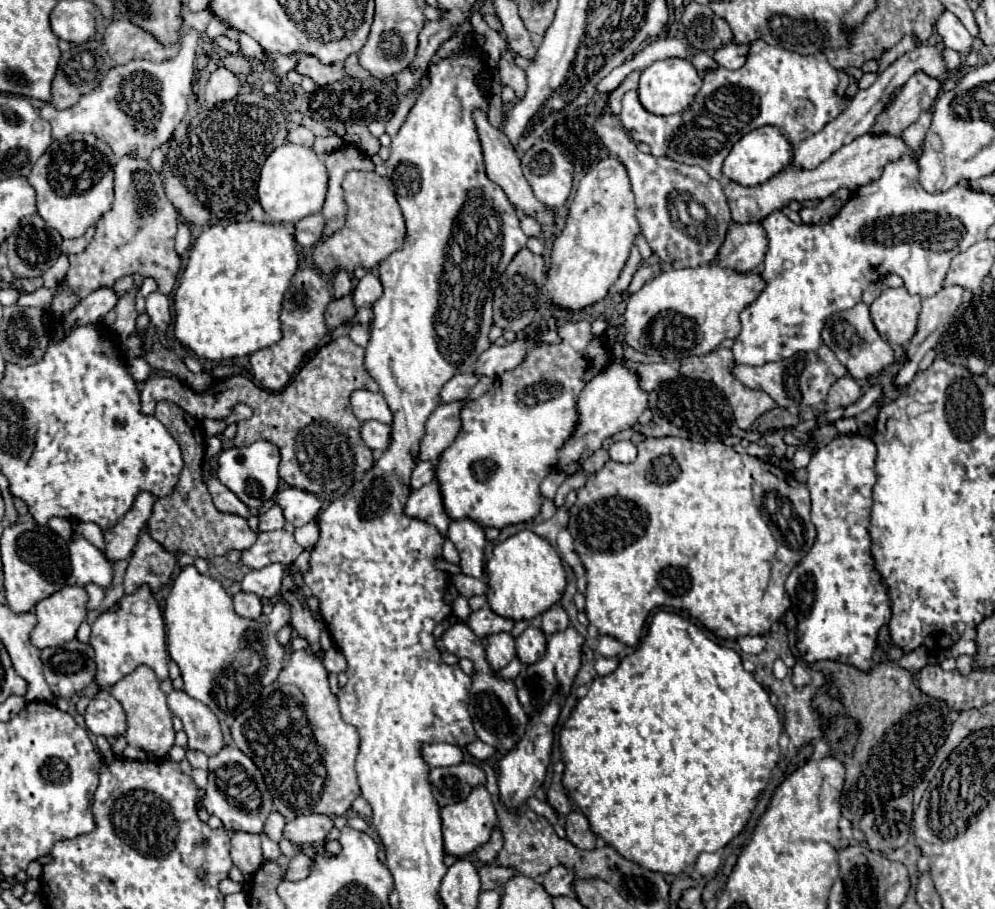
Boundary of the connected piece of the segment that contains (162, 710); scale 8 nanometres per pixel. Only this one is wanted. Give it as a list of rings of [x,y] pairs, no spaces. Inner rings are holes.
[[[138,666],[138,670],[130,672],[126,678],[118,680],[110,694],[122,704],[128,716],[128,732],[124,734],[128,738],[130,746],[142,748],[146,752],[154,752],[156,756],[164,756],[174,746],[174,728],[172,720],[174,714],[166,704],[166,694],[160,690],[160,680],[148,666]]]

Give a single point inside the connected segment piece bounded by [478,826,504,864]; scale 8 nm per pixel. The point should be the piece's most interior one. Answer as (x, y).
(487, 853)

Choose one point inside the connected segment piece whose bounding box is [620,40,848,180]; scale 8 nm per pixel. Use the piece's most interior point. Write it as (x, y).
(796, 93)

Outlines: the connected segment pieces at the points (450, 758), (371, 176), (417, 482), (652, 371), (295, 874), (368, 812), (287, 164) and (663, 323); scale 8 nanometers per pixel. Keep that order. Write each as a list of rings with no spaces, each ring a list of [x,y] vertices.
[[[430,744],[422,748],[422,758],[430,764],[430,768],[456,766],[464,762],[464,750],[454,744]]]
[[[348,172],[342,186],[344,198],[348,202],[346,224],[328,240],[320,242],[314,250],[314,262],[324,274],[336,268],[354,272],[358,266],[370,270],[378,266],[382,258],[388,258],[394,250],[400,250],[406,238],[406,222],[386,178],[374,172]]]
[[[432,460],[432,462],[420,462],[416,466],[416,470],[412,472],[412,490],[418,490],[422,488],[424,484],[432,482],[436,478],[436,466],[438,466],[438,460]]]
[[[662,362],[662,364],[638,364],[636,372],[644,390],[654,390],[662,382],[676,378],[680,374],[680,362]]]
[[[298,852],[298,854],[292,858],[292,862],[290,862],[288,870],[286,870],[286,880],[296,882],[296,880],[306,878],[306,874],[310,874],[310,866],[312,866],[312,864],[314,864],[314,860],[312,860],[310,856]]]
[[[358,796],[358,798],[354,800],[352,810],[356,810],[356,812],[358,812],[362,818],[366,818],[366,820],[370,820],[370,818],[372,818],[372,808],[370,808],[370,804],[368,804],[362,796]]]
[[[282,144],[262,166],[258,182],[258,198],[264,212],[276,222],[298,222],[310,214],[318,214],[326,202],[328,174],[322,158],[306,146]]]
[[[718,264],[700,266],[700,268],[682,268],[682,270],[666,270],[658,278],[646,282],[638,294],[628,298],[628,306],[624,312],[624,344],[634,350],[646,352],[650,356],[662,356],[664,360],[682,360],[688,356],[710,354],[720,346],[724,338],[736,338],[740,334],[740,312],[758,298],[758,294],[766,288],[760,272],[738,274],[734,270],[726,270]]]

